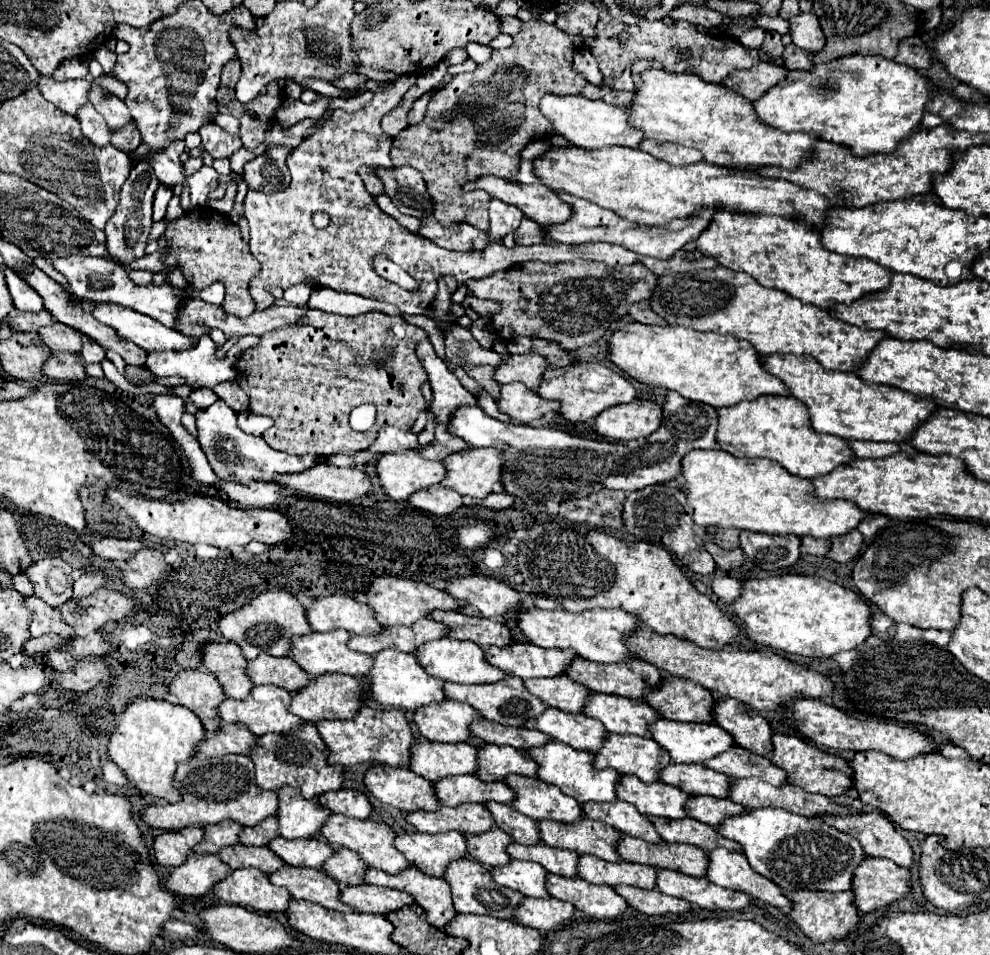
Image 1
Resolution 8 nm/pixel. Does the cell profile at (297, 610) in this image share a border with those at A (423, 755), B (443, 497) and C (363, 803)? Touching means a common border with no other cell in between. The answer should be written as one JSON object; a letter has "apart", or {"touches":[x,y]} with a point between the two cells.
{"A":"apart","B":"apart","C":"apart"}

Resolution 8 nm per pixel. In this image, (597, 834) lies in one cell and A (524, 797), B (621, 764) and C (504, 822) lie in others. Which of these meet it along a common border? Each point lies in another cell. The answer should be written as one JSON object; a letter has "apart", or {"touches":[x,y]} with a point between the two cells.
{"A":{"touches":[561,822]},"B":"apart","C":{"touches":[539,831]}}

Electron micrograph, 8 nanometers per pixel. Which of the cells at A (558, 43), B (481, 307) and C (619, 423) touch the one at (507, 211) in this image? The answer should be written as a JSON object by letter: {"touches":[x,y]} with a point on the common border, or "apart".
{"A":{"touches":[488,213]},"B":"apart","C":"apart"}

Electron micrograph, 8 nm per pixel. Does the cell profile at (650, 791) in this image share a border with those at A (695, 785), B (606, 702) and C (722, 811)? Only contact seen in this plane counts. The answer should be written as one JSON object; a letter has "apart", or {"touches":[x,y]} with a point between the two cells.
{"A":{"touches":[676,786]},"B":"apart","C":{"touches":[686,807]}}

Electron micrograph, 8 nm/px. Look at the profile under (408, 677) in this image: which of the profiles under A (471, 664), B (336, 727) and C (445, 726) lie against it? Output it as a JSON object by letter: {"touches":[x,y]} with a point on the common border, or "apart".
{"A":{"touches":[427,671]},"B":{"touches":[396,708]},"C":{"touches":[431,703]}}

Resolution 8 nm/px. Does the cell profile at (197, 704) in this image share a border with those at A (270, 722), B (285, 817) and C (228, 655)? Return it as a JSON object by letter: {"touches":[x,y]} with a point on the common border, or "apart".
{"A":{"touches":[218,711]},"B":"apart","C":{"touches":[217,679]}}

